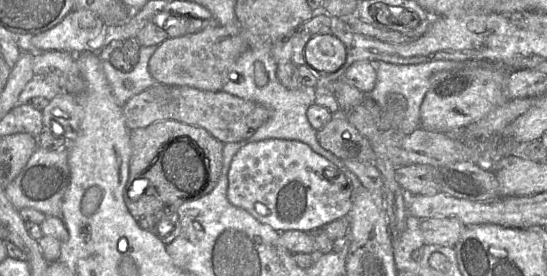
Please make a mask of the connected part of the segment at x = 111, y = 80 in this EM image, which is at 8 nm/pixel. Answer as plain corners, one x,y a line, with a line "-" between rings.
141,46
139,60
130,72
121,72
114,68
109,60
102,61
106,79
112,94
120,107
136,94
143,92
157,83
151,76
148,63
158,46

